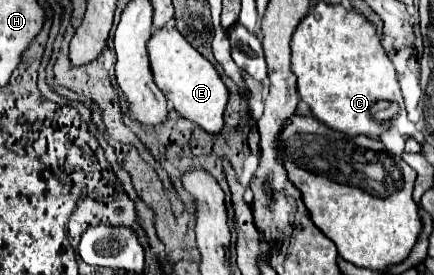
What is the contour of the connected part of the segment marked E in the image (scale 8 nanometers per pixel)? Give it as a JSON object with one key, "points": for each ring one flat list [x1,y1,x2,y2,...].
{"points":[[175,27,157,29,147,43,147,51,155,85,163,91,173,109,181,117,203,127,207,133,221,131,223,109,227,103,227,89,215,67,201,53,197,53]]}

